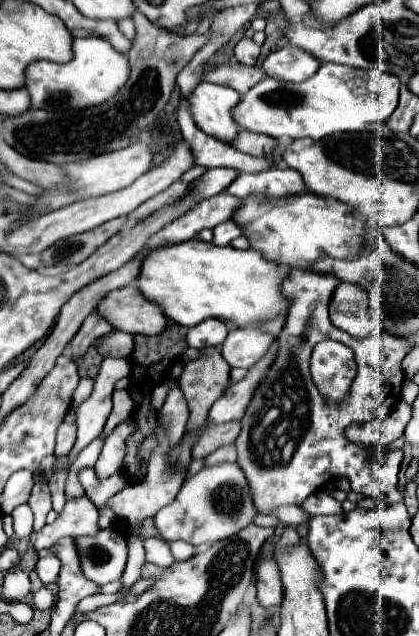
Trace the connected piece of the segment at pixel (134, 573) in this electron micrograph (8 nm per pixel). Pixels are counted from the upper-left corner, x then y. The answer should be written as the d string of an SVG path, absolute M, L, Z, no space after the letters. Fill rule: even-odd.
M131 536L127 540L127 546L129 546L129 560L127 560L125 576L121 578L121 582L123 582L123 586L133 586L141 578L141 568L147 560L145 560L143 542L137 536Z

